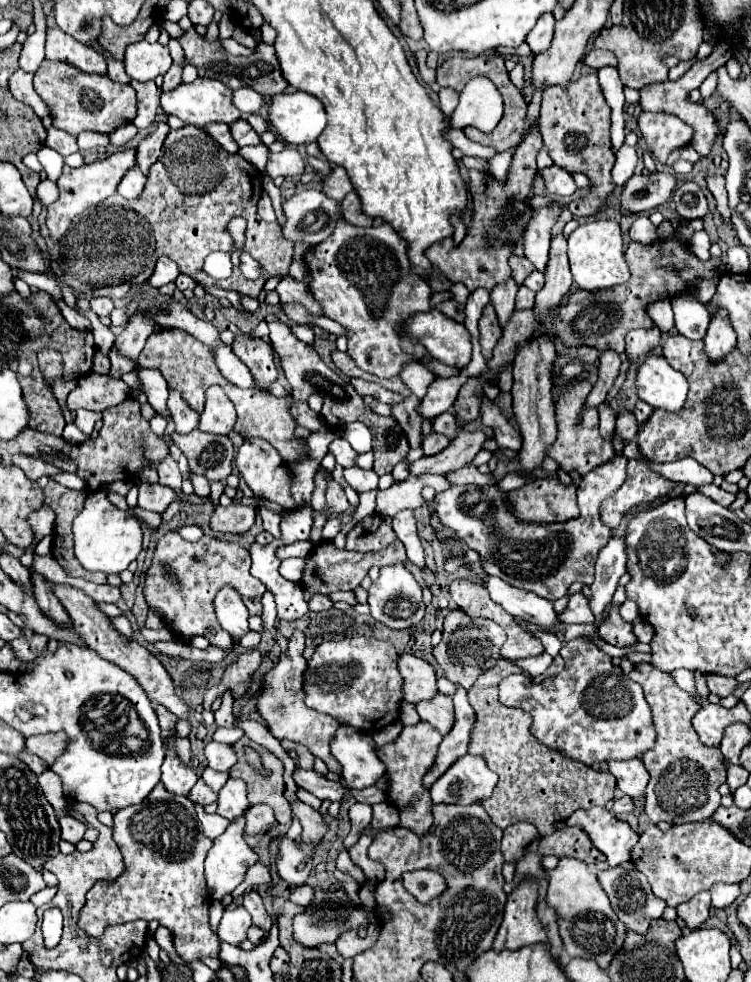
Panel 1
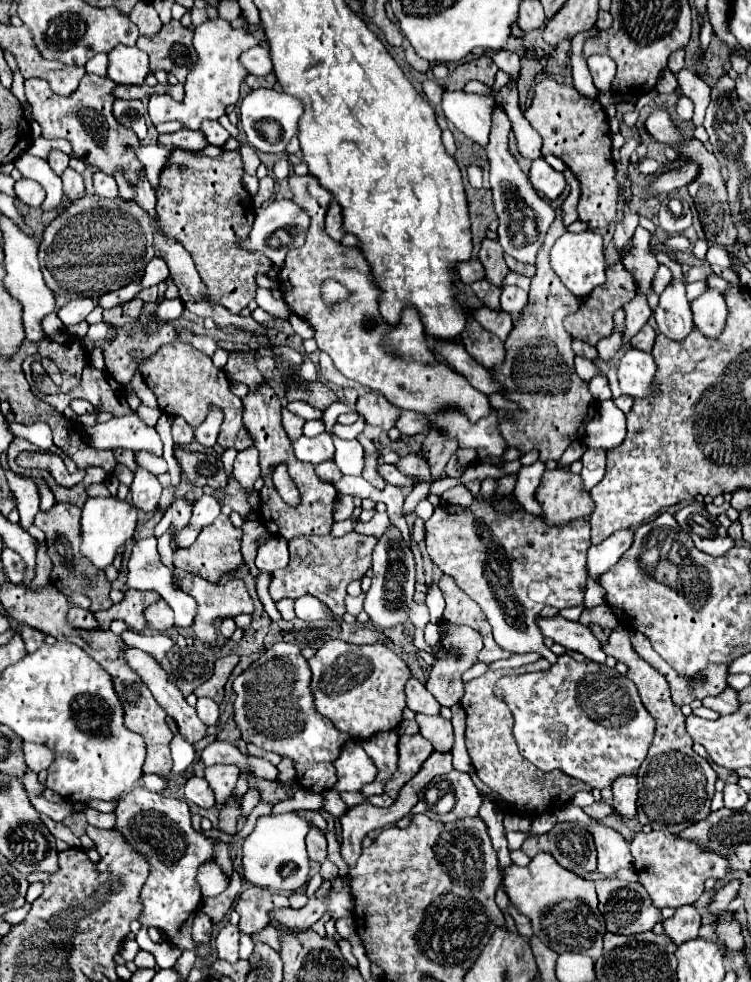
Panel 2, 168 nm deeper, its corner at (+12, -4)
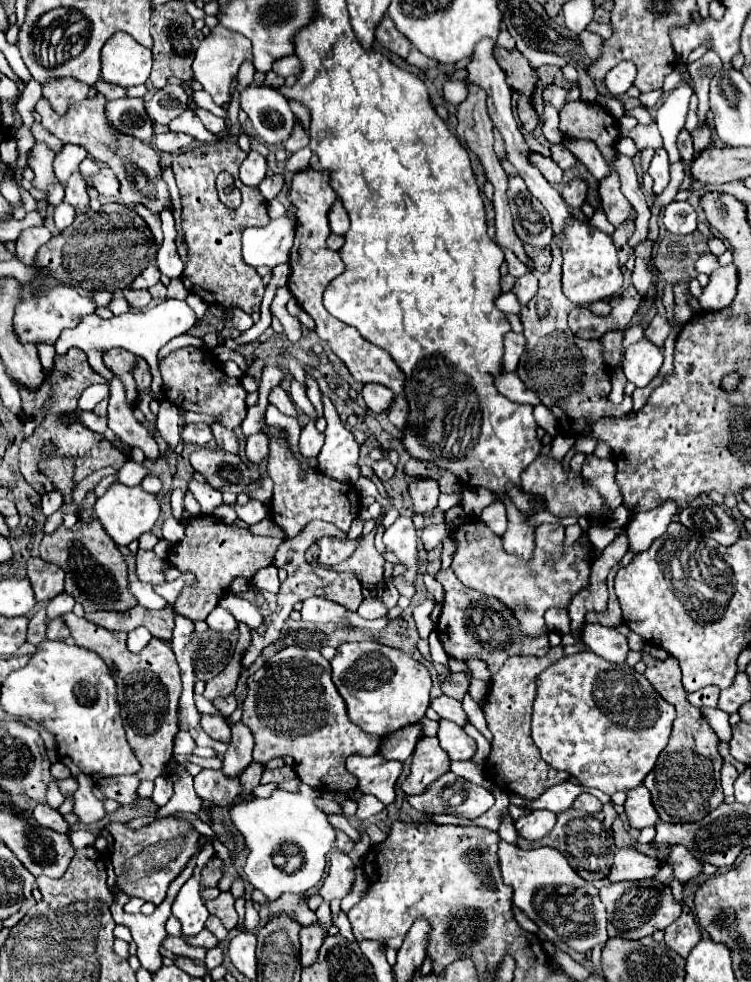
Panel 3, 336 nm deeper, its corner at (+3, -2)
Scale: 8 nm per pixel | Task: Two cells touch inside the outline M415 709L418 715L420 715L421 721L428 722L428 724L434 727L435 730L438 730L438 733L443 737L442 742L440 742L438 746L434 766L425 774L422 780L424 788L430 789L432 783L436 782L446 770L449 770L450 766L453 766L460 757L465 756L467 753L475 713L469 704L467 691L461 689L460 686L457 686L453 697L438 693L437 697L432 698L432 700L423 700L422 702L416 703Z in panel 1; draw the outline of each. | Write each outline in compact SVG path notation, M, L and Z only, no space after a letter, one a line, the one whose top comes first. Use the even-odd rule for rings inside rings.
M457 686L453 696L453 706L455 709L454 727L446 737L443 737L438 746L434 766L425 774L422 780L426 789L430 789L432 783L436 782L446 770L449 770L450 766L453 766L460 757L467 753L475 713L469 704L467 691L461 689L460 686Z
M438 693L432 700L423 700L416 703L415 709L421 721L428 722L442 737L451 732L455 723L455 709L453 697Z

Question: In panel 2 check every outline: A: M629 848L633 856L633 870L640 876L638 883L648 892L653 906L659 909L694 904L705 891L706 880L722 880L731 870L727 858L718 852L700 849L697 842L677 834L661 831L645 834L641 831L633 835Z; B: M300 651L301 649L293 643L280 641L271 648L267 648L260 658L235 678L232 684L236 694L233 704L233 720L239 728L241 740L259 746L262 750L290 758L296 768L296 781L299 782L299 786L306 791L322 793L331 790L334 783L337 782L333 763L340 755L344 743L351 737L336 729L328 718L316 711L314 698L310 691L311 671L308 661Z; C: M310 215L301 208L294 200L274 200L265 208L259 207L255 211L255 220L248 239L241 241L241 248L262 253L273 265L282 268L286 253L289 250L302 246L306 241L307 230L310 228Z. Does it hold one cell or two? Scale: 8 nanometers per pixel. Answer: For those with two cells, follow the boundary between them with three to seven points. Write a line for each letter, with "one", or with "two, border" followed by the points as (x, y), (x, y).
A: one
B: one
C: one

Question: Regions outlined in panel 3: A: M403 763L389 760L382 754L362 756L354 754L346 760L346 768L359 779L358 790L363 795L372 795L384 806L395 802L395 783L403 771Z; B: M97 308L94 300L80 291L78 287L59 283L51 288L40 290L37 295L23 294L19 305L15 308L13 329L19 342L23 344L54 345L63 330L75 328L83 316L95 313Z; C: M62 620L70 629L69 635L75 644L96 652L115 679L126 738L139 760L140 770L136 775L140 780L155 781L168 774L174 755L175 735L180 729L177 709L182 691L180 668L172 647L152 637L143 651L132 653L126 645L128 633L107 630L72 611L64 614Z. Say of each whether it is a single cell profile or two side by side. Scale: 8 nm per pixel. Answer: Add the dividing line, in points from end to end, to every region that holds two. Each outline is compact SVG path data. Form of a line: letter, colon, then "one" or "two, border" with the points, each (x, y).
A: one
B: one
C: one

